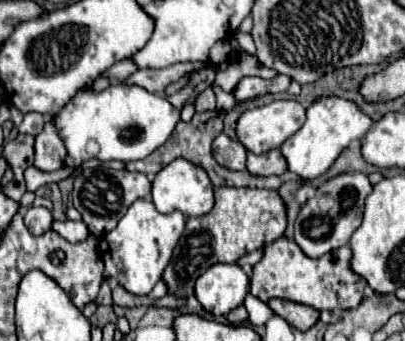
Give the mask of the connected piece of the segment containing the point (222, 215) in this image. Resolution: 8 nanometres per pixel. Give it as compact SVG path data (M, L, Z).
M231 186L215 188L215 206L213 206L213 210L203 214L203 216L187 218L187 222L185 222L185 232L183 232L183 236L179 238L179 242L173 250L173 258L167 266L167 270L163 272L163 278L169 286L169 292L173 292L175 296L181 296L181 298L191 296L195 278L199 274L203 274L209 266L213 266L217 262L237 262L243 254L259 250L263 244L269 244L269 242L281 238L285 234L285 230L287 230L287 204L279 196L277 190L231 188Z

